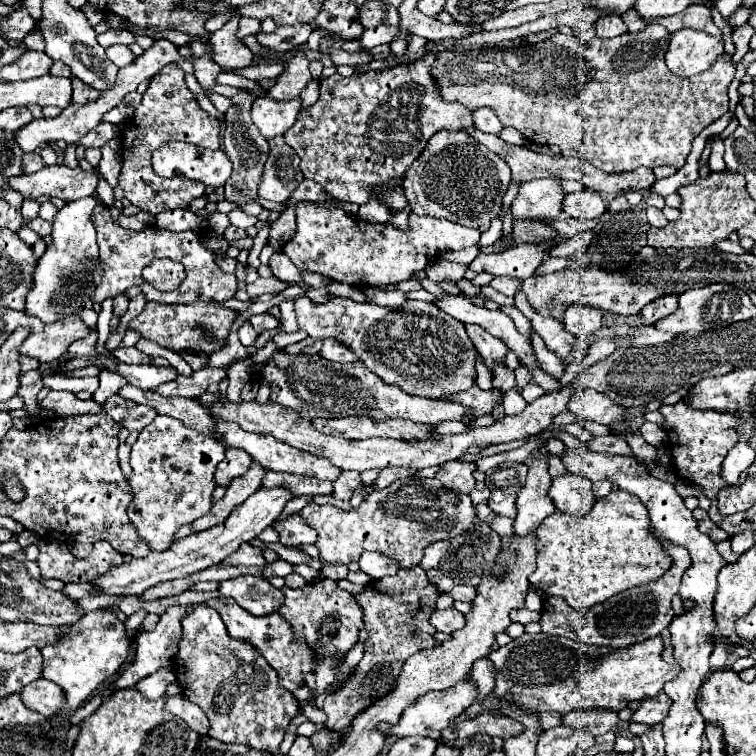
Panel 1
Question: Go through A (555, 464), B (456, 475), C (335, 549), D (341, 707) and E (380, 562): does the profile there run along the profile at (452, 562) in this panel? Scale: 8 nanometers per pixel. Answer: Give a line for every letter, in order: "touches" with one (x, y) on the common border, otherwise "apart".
A: apart
B: apart
C: touches (446, 539)
D: touches (428, 579)
E: apart

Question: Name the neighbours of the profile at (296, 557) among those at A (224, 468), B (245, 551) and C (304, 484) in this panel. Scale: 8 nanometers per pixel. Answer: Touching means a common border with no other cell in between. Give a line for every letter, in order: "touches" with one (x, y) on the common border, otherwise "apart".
A: apart
B: touches (254, 546)
C: apart

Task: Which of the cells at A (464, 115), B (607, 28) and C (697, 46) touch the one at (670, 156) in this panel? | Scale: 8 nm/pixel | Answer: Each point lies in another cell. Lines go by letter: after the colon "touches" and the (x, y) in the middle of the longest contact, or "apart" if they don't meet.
A: touches (439, 88)
B: touches (610, 37)
C: touches (680, 75)

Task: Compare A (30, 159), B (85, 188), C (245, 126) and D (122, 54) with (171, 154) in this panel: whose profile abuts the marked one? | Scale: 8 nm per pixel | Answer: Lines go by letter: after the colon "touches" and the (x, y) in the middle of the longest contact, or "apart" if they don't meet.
A: apart
B: apart
C: touches (231, 163)
D: apart

